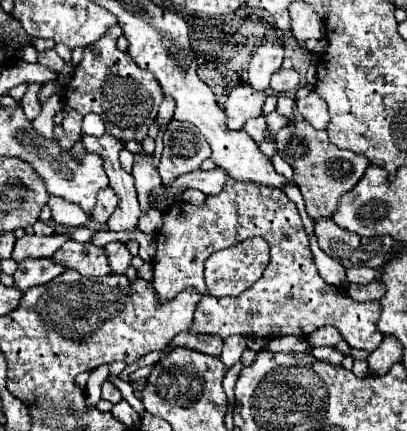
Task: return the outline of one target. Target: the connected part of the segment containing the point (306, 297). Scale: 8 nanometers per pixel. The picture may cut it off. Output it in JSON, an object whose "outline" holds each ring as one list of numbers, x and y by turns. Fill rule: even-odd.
{"outline":[[229,179,219,195,211,195,203,205,189,205,175,201,163,215,163,229,155,237,157,253,153,257,153,289,159,303,175,299,179,291,189,287,197,289,203,297,197,305,191,335,219,335,227,339,231,335,243,337,309,337,315,329,333,325,339,329,343,339,353,349,373,351,383,341,377,321,381,303,365,301,359,303,343,293,343,289,323,281,315,267,315,257,309,247,309,237,301,223,299,211,293,201,279,189,271,189,261,183,247,183],[261,237,269,243,271,259,261,275,247,291,239,297,215,299,207,295,203,281,205,259,221,249,237,245,245,239]]}

